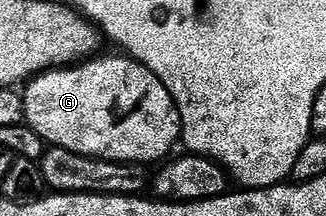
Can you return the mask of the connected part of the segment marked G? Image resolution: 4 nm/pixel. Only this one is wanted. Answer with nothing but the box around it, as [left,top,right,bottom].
[22,55,182,167]

